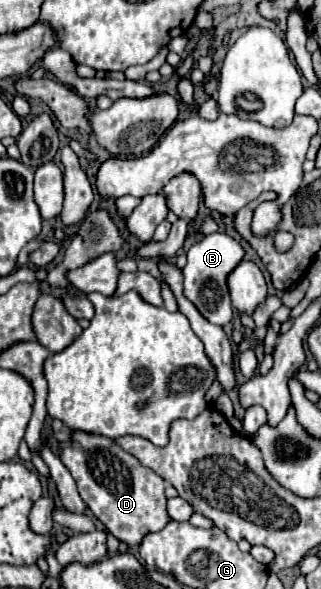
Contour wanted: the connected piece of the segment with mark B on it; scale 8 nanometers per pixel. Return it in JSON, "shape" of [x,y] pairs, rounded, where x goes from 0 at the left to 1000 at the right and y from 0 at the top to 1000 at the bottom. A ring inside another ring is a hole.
{"shape":[[[654,396],[654,399],[629,402],[617,413],[604,413],[586,423],[579,436],[586,436],[586,447],[567,457],[567,463],[573,463],[573,504],[611,518],[611,525],[636,535],[636,542],[648,542],[667,552],[704,555],[729,538],[723,514],[710,504],[710,487],[704,487],[704,467],[760,436],[760,423],[723,402],[710,402],[698,396]]]}

